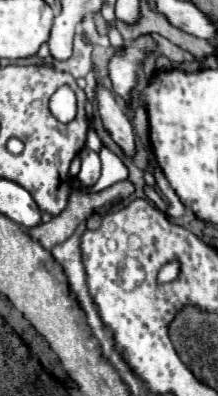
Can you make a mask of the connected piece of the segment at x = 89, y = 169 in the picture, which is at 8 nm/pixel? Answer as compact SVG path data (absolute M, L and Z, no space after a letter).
M84 148L80 152L80 174L74 178L74 188L82 188L82 186L92 186L98 178L100 178L100 158L94 150Z

